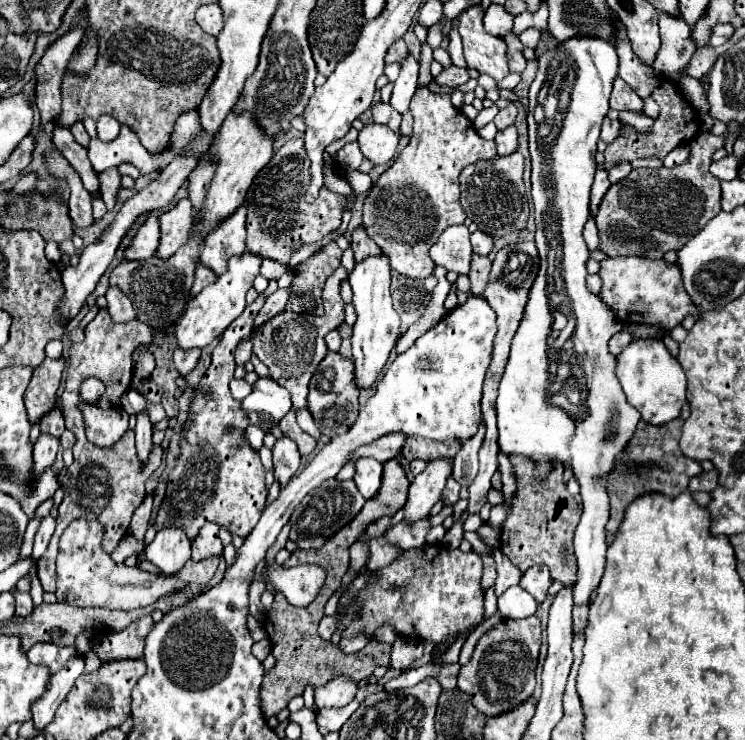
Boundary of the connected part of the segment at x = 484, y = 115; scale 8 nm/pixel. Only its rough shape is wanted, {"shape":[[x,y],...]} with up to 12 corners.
{"shape":[[498,107],[482,109],[474,119],[474,127],[482,129],[496,117]]}

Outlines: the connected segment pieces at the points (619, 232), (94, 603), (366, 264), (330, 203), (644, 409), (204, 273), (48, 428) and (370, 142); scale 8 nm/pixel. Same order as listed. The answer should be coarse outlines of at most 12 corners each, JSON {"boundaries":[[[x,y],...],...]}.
{"boundaries":[[[700,133],[672,169],[634,169],[604,195],[610,257],[662,259],[718,211],[708,171],[726,137]],[[96,519],[60,537],[56,599],[138,609],[178,579],[116,565]],[[390,259],[356,263],[348,281],[356,385],[370,387],[398,337]],[[304,139],[248,189],[250,253],[288,265],[340,227],[346,197],[310,187]],[[662,339],[616,357],[628,403],[644,421],[680,415],[686,375]],[[196,267],[190,295],[196,297],[204,287],[216,281],[208,267]],[[52,411],[42,419],[42,433],[60,437],[64,417]],[[372,123],[360,131],[364,157],[388,163],[400,135],[386,125]]]}

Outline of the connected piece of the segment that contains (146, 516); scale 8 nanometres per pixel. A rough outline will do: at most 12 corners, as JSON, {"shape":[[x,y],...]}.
{"shape":[[147,495],[134,512],[128,533],[143,540],[149,526],[153,498]]}

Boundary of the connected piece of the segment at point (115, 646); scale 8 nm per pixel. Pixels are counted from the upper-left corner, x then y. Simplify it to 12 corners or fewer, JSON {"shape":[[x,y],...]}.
{"shape":[[136,619],[120,635],[96,637],[102,661],[144,659],[144,639],[154,621]]}

